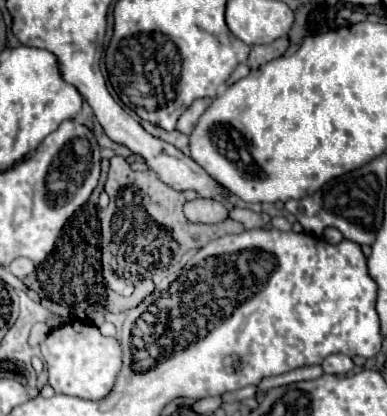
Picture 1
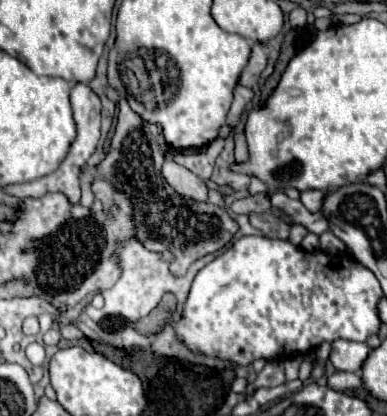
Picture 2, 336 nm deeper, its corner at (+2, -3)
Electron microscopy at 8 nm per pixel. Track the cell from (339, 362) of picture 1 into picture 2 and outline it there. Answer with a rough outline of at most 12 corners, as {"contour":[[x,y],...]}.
{"contour":[[334,340],[336,370],[360,372],[370,348],[364,342]]}

